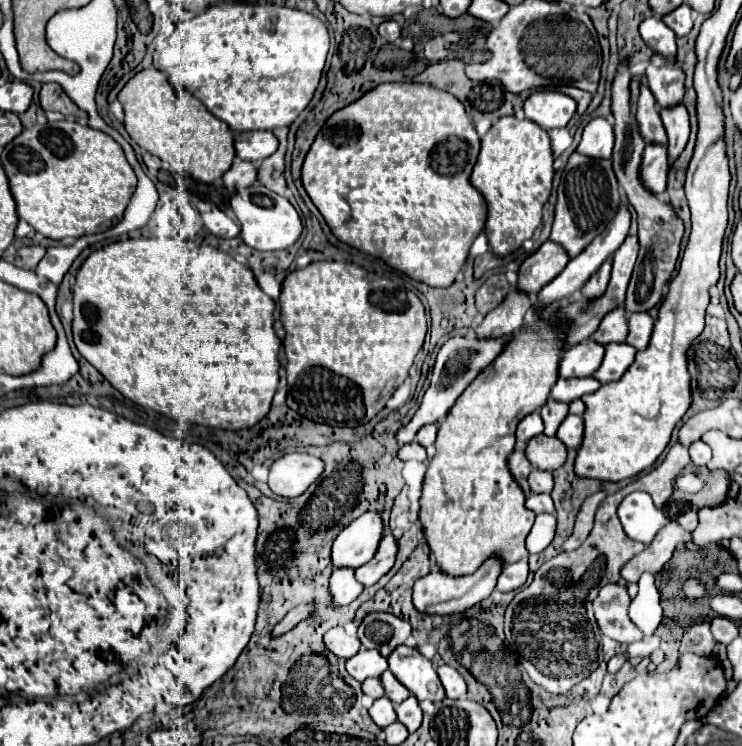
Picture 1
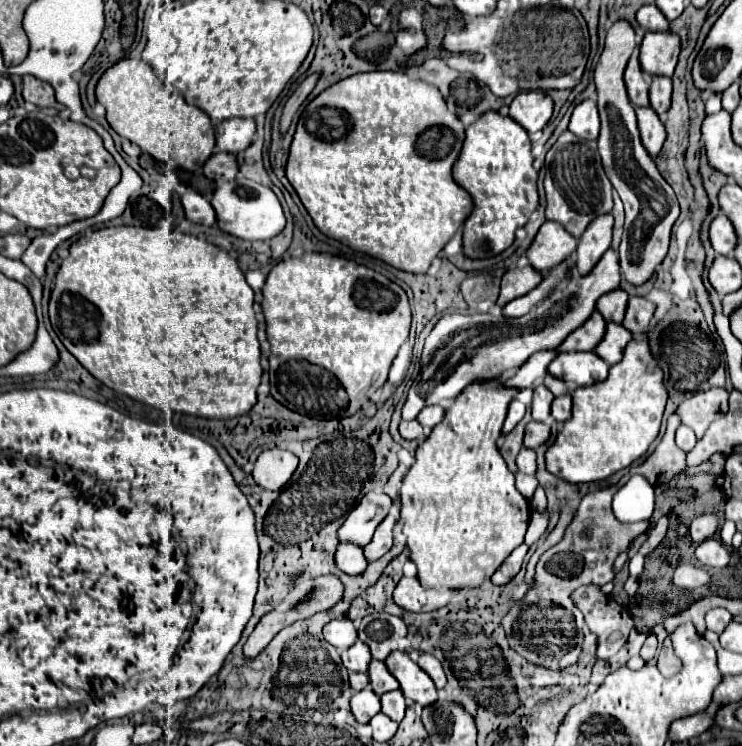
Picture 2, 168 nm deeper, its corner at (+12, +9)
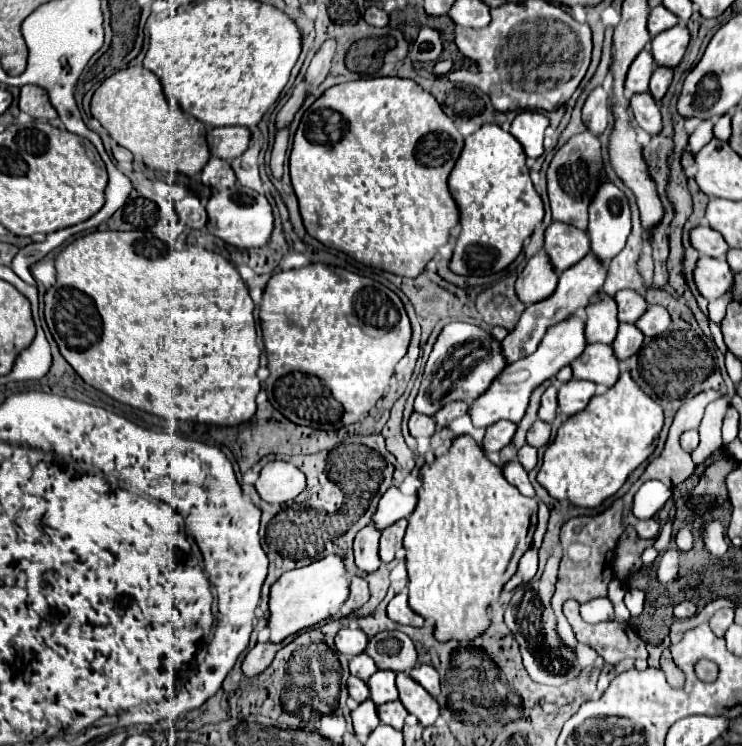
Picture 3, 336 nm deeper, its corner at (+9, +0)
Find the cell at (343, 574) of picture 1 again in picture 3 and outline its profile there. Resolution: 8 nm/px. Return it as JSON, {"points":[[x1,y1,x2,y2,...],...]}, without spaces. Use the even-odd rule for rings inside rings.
{"points":[[369,523,367,527,363,527,357,533,353,549,355,549,355,563,359,569,363,569,363,571,379,569,379,565,381,565,379,537,381,537,381,529,377,529,375,523]]}

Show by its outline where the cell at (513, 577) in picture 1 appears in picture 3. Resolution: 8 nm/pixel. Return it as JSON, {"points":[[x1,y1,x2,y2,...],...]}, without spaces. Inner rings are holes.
{"points":[[531,547,531,549,521,557,519,569,517,569,517,573,505,583,505,589,511,591,511,589,515,589,515,587,519,587,519,585,523,585,523,583,527,583,527,581,531,581,531,579,535,577,535,573,537,573,537,549]]}

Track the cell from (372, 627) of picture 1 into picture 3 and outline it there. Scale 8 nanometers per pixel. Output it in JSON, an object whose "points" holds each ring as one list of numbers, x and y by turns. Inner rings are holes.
{"points":[[381,631,369,639,367,653,373,657,379,669,391,669,395,673,409,671,417,663,417,651,413,641,401,631]]}

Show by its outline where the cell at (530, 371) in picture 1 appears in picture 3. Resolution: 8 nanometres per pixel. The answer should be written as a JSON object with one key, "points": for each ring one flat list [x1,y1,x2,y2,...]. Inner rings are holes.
{"points":[[461,435,459,439,455,439,453,445,449,447,449,451,443,457,437,457,431,465,425,465,421,469,421,477,423,477,423,485,419,489,419,503,417,503,417,507,415,507,411,519,409,519,407,533,405,533,405,539,403,539,403,545,405,545,405,551,407,551,409,603,411,603,411,609,415,613,421,613,423,619,433,619,435,621,435,639,439,639,441,643,447,643,447,641,473,641,473,639,485,635,485,631,491,627,491,617,489,617,489,611,487,611,489,603,493,601,493,597,499,595,505,581,515,575,519,559,532,546,533,531,535,531,535,525,537,525,537,501,533,497,523,497,511,483,507,483,507,479,503,479,501,469,497,465,493,465,485,457,483,449,477,447,477,443,475,443,475,439,471,435]]}

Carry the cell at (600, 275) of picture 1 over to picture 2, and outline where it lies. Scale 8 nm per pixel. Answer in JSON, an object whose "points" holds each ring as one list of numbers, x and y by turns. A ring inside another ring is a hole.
{"points":[[606,214,606,216,598,216,586,228,576,250,576,270,580,276,586,276,600,260,600,256,610,248,612,224,614,224,614,218]]}

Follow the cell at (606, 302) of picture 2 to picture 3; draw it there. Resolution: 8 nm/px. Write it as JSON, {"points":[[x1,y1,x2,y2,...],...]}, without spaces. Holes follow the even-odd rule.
{"points":[[623,289,615,295,615,301,619,305,619,321,621,323,635,323,645,311,647,301,641,293,635,293,633,289]]}

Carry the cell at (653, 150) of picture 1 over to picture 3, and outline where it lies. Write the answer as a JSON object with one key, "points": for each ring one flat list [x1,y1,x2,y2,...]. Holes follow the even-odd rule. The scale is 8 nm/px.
{"points":[[635,93,631,97,631,109,635,115,635,121,641,129,645,129,649,135,655,135,661,131,661,113,651,97,651,93]]}

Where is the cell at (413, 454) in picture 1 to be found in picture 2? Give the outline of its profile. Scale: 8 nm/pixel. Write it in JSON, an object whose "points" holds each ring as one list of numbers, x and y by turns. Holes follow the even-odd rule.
{"points":[[416,420,400,422,400,436,404,440,418,440,422,436,422,426]]}

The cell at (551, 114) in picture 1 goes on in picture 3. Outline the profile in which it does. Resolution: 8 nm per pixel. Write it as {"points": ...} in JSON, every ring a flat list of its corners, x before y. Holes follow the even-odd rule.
{"points":[[523,111,511,123,509,133,523,145,527,157,537,159,543,155,543,133,549,125,549,119,535,111]]}

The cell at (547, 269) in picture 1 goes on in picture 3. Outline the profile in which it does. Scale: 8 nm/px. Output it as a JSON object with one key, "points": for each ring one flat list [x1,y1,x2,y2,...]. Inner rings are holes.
{"points":[[553,221,545,231,545,251,557,273,579,263,591,249,587,231]]}

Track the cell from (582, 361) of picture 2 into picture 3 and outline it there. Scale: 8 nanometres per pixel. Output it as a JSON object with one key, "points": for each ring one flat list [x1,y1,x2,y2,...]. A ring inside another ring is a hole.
{"points":[[587,345,585,351,571,363,575,379,587,379,603,387,613,387,619,379,619,359,611,345]]}

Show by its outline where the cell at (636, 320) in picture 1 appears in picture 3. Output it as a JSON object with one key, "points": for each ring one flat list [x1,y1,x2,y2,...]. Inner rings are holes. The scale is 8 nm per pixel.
{"points":[[649,305,647,313,635,325,643,331,643,335,655,337,655,335,661,335,661,333,665,333,669,329,671,317,669,317,669,313,667,313,665,307,661,307,661,305]]}

